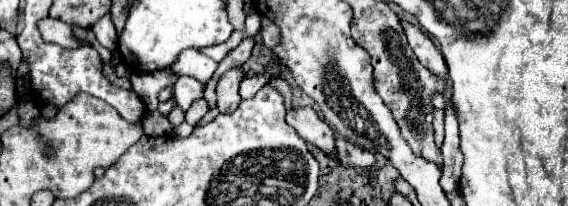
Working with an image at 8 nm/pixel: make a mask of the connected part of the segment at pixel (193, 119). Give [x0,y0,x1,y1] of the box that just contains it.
[185,99,207,127]

